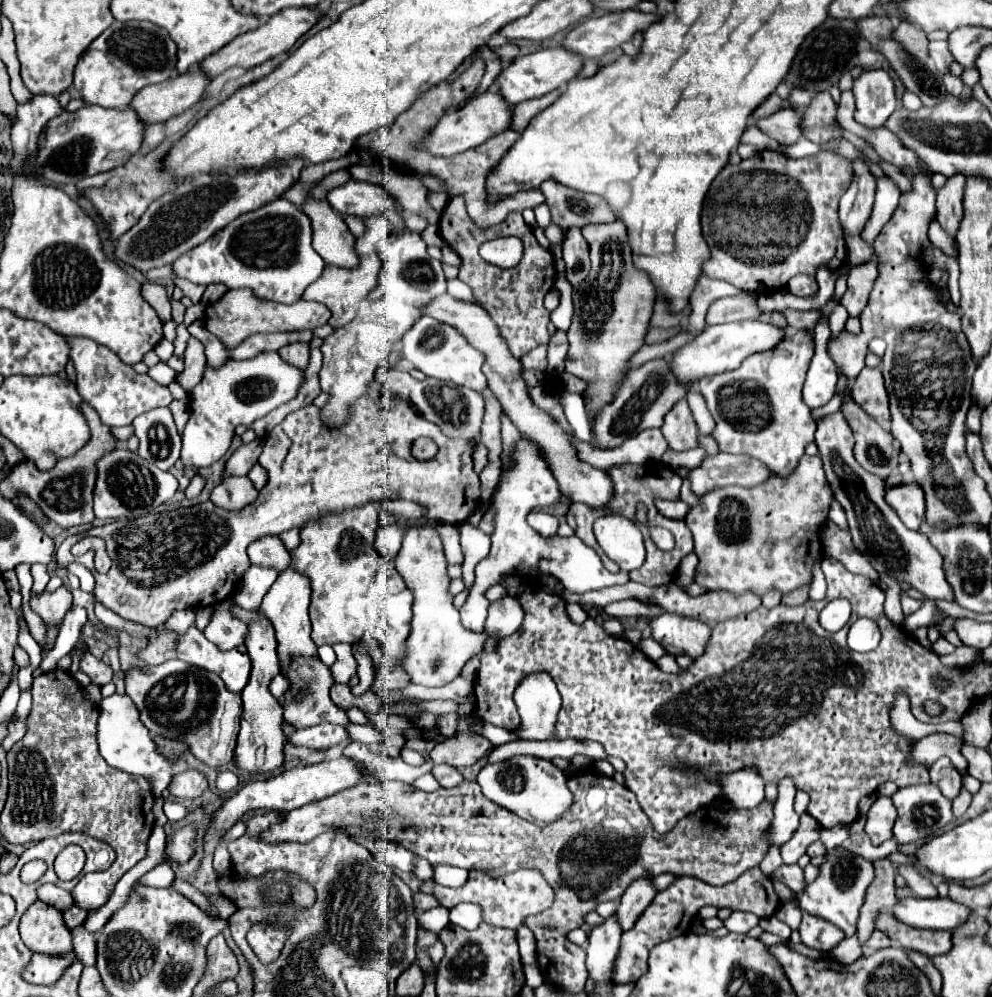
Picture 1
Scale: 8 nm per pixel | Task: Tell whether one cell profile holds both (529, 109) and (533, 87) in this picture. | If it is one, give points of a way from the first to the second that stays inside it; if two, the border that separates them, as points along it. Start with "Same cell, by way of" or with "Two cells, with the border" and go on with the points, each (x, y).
Two cells, with the border (514, 107), (517, 104), (520, 104), (524, 101), (539, 99), (541, 98), (541, 96), (545, 96), (545, 94), (553, 92), (553, 90), (563, 89)

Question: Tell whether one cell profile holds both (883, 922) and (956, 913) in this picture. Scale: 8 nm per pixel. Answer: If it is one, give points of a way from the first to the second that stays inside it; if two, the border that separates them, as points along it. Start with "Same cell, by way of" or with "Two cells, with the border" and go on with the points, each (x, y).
Two cells, with the border (891, 912), (898, 921), (903, 922), (907, 926), (914, 926), (918, 929), (948, 930), (952, 932)

